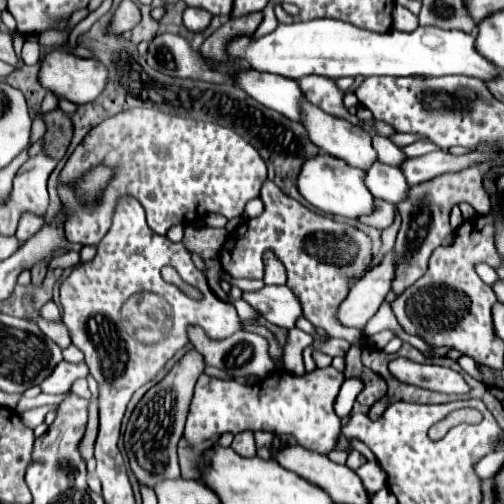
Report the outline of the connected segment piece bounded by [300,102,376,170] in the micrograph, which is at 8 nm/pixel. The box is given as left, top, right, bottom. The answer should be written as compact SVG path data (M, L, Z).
M300 102L300 124L306 128L310 142L314 142L326 154L332 154L336 158L344 158L350 166L366 170L376 160L376 150L372 148L370 134L364 132L362 128L350 124L344 118L324 114L320 108L312 106L310 102Z

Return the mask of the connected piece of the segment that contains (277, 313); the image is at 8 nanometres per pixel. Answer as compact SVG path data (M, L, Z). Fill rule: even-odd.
M264 286L254 292L242 292L242 300L268 322L287 330L295 327L296 320L302 316L298 298L286 286Z

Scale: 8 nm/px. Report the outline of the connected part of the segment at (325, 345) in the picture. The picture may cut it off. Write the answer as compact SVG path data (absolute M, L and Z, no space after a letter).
M330 338L328 342L314 340L312 346L316 346L318 352L324 352L324 354L328 354L328 356L332 356L332 358L336 358L336 356L346 356L346 352L348 352L348 348L350 348L350 344L348 344L346 340L336 340L336 338Z

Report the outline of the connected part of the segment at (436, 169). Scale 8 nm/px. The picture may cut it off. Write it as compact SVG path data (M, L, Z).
M436 150L436 152L428 152L422 156L414 156L414 158L406 158L404 162L400 162L400 170L406 178L406 182L412 184L420 184L426 182L428 178L436 178L444 172L452 172L452 170L464 170L468 166L474 166L474 162L482 162L482 160L492 160L498 154L480 154L480 152L470 152L464 156L454 156L448 154L444 150Z

